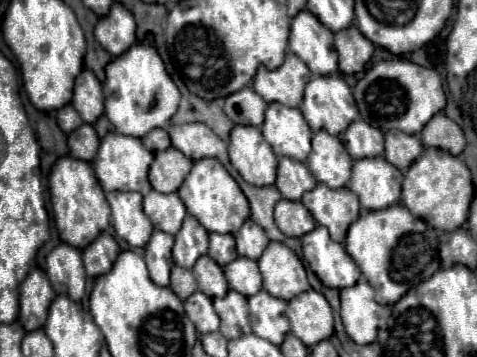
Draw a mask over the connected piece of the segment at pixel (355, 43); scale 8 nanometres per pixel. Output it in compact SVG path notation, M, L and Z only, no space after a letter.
M356 25L338 31L336 35L336 51L338 51L338 67L342 73L360 73L364 65L370 61L374 45L362 37Z

